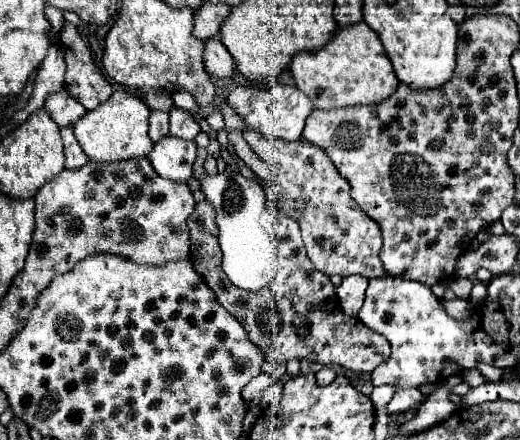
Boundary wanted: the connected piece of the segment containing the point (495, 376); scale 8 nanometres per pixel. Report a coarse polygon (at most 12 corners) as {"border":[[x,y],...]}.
{"border":[[478,364],[486,382],[502,378],[502,370],[494,366]]}

